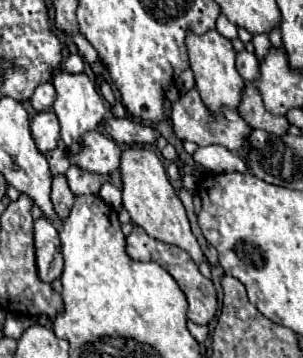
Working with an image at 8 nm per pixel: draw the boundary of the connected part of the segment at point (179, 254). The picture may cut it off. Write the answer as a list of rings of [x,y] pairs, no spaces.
[[[134,226],[134,230],[126,236],[126,250],[134,260],[152,260],[156,264],[160,264],[180,286],[180,290],[186,294],[188,298],[188,318],[196,324],[208,324],[218,310],[218,300],[216,300],[216,288],[212,284],[212,280],[204,278],[196,266],[196,262],[190,258],[190,254],[186,254],[186,250],[160,242],[156,238],[150,238],[140,226]]]

